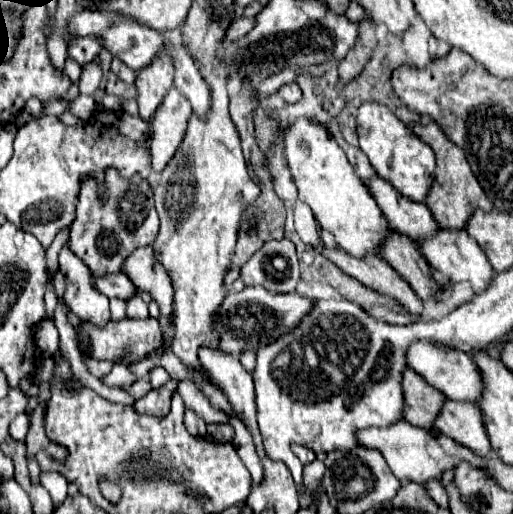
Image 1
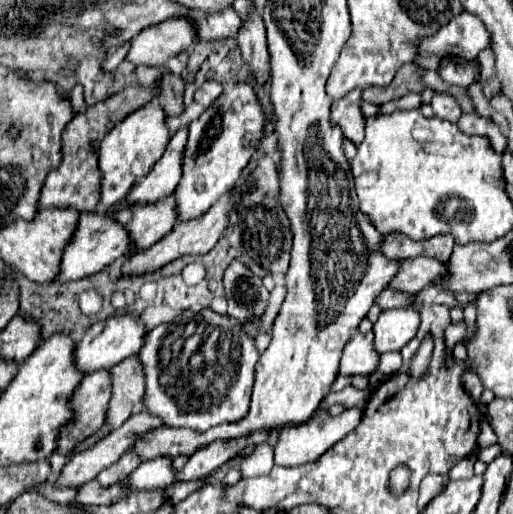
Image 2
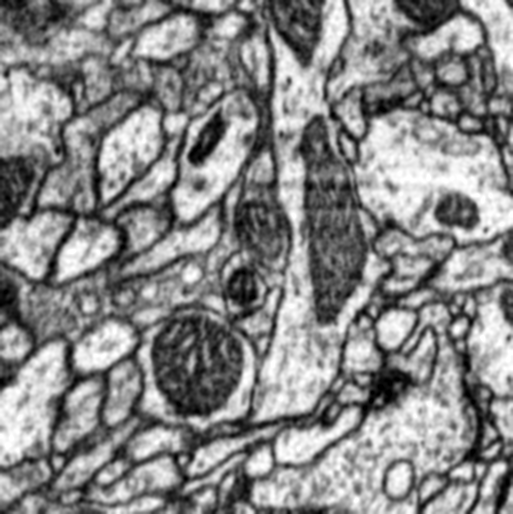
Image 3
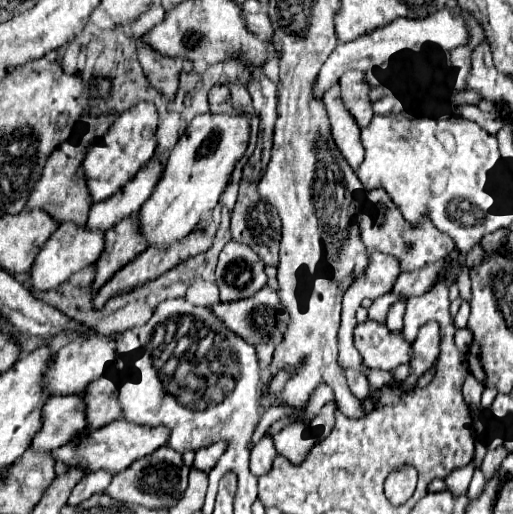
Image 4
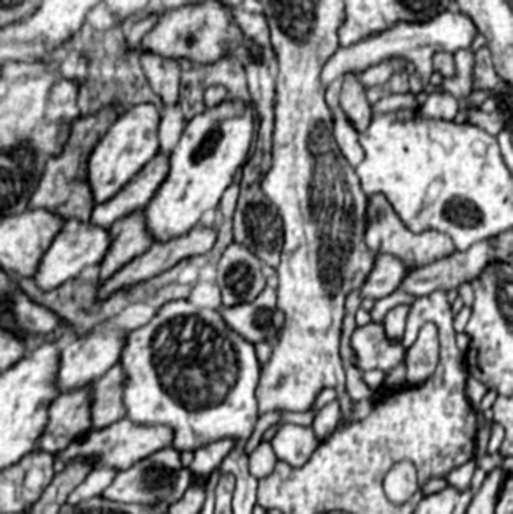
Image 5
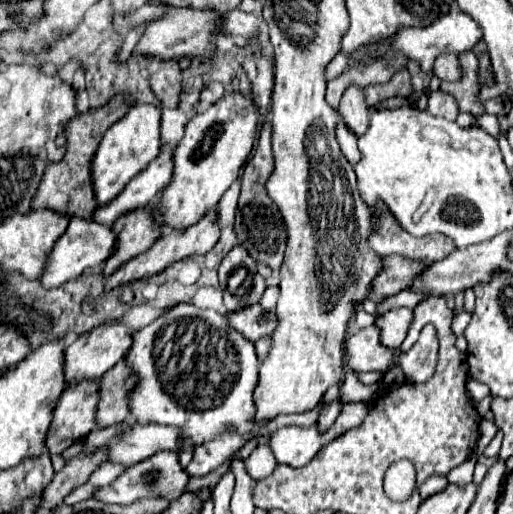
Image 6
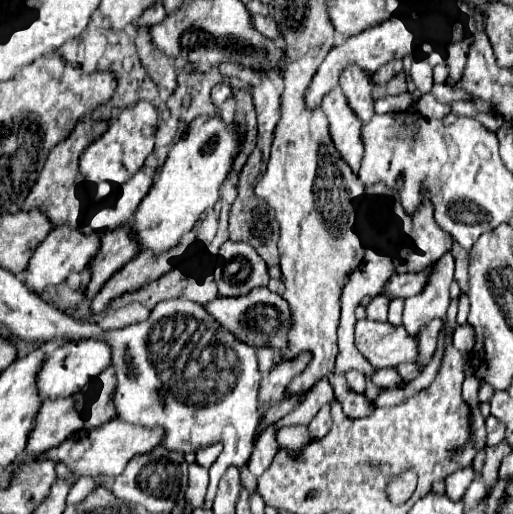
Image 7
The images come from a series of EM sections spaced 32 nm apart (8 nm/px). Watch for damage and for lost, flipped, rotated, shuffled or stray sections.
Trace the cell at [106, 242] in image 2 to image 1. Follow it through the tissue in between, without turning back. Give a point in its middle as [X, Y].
[453, 253]

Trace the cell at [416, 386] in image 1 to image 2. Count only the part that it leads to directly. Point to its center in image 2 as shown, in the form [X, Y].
[128, 383]

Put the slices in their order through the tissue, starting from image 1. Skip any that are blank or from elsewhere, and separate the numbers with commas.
1, 7, 4, 5, 6, 3, 2

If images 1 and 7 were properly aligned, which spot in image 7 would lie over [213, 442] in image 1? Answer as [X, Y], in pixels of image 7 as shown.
[299, 442]

